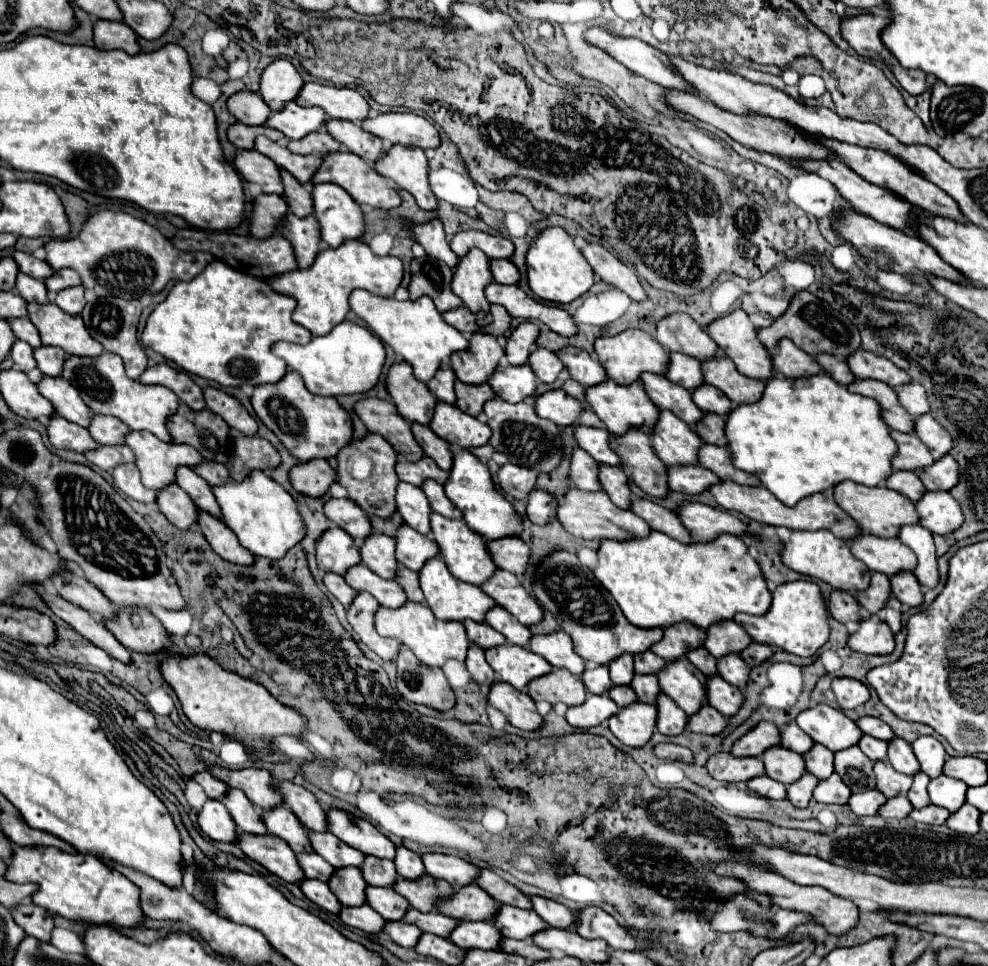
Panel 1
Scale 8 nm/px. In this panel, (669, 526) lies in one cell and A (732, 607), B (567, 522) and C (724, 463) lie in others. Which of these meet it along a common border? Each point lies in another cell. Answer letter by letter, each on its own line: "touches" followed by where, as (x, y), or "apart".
A: touches (670, 536)
B: touches (640, 517)
C: apart

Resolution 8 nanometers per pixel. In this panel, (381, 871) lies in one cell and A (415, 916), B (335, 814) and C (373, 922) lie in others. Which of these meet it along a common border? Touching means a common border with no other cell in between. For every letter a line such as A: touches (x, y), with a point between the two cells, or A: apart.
A: apart
B: touches (378, 857)
C: apart

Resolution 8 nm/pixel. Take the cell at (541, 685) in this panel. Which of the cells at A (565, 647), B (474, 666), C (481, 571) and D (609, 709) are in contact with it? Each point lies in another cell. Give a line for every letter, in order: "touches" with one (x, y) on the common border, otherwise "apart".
A: touches (568, 670)
B: apart
C: apart
D: touches (581, 703)

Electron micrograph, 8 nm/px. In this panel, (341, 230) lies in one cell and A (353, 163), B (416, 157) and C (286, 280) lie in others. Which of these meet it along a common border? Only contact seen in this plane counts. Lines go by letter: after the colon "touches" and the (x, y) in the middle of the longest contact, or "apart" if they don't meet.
A: touches (339, 186)
B: apart
C: touches (342, 242)

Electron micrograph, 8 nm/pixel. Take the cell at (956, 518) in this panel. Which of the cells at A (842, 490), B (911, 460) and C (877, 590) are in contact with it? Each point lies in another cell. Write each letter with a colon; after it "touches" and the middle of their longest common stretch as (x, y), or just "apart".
A: touches (916, 512)
B: apart
C: apart

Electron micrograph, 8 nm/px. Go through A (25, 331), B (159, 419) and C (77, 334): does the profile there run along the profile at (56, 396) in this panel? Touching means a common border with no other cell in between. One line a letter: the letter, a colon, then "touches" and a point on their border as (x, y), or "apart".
A: apart
B: touches (77, 392)
C: apart

